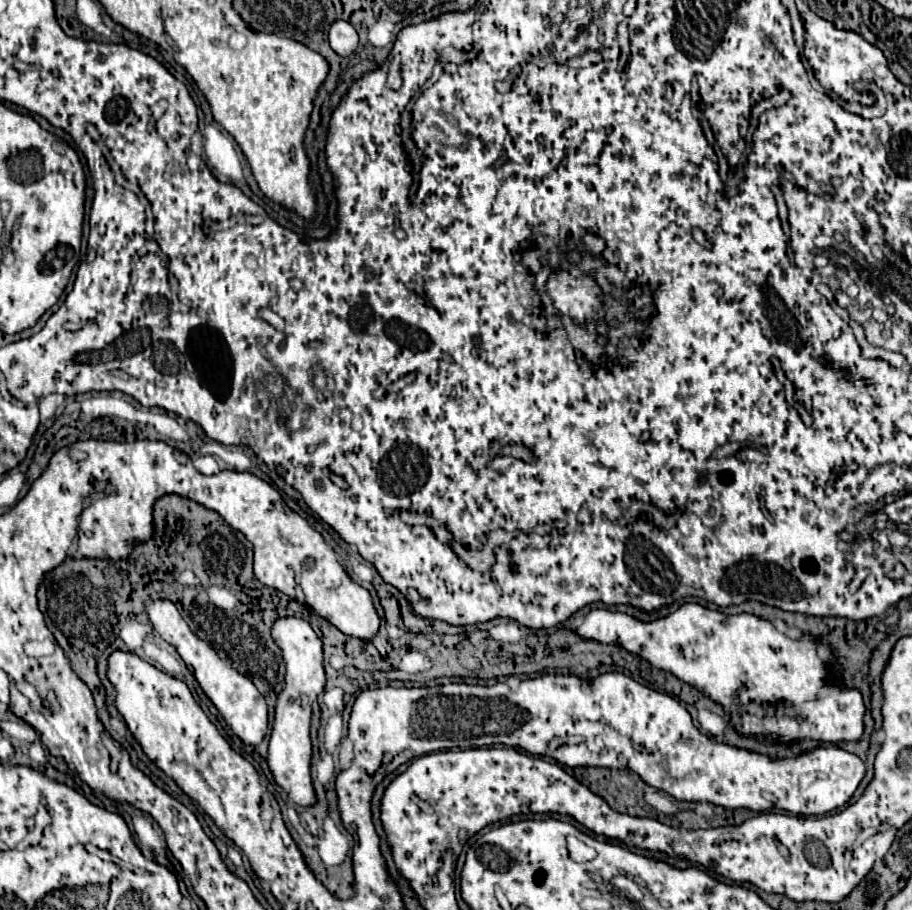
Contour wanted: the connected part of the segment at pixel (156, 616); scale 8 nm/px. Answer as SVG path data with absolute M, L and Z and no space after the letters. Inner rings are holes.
M150 600L150 602L146 602L146 614L150 618L152 628L168 644L172 644L178 650L180 658L184 660L184 664L188 666L188 670L198 680L198 684L204 690L204 694L218 708L218 712L222 714L224 722L230 726L230 730L244 744L252 744L252 746L260 744L262 738L268 732L268 706L266 706L264 696L256 690L256 686L246 676L238 674L232 666L228 666L226 662L222 662L218 658L218 654L204 640L200 640L198 636L194 636L192 630L188 628L188 624L182 620L178 608L170 600Z

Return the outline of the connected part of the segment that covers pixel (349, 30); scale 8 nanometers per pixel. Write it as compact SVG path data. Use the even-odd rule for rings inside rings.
M336 20L334 24L330 24L328 42L336 54L350 56L358 48L358 34L350 22Z

